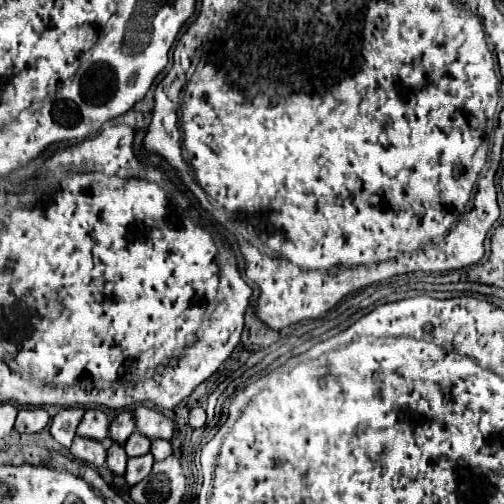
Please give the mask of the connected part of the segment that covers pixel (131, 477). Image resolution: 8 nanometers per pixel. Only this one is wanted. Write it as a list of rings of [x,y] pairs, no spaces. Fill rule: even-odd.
[[[143,454],[139,458],[129,458],[127,460],[127,470],[125,470],[125,480],[129,486],[141,482],[145,476],[149,476],[153,466],[153,456],[151,454]]]

